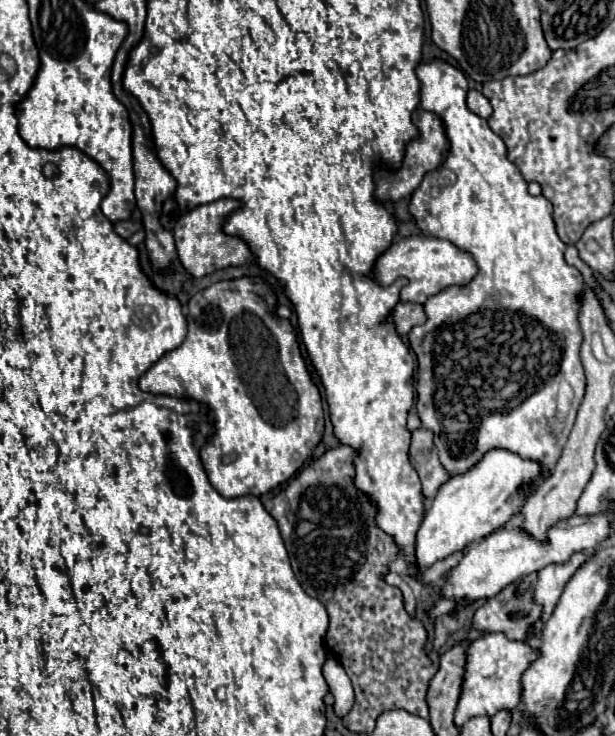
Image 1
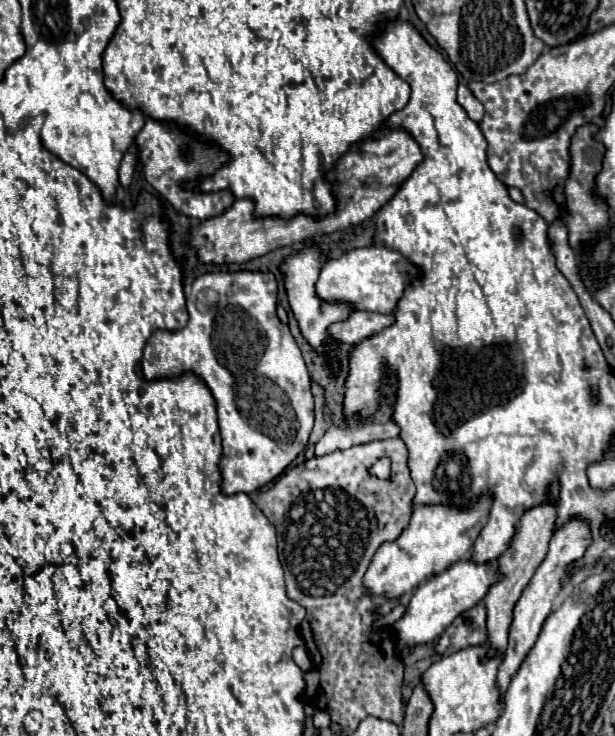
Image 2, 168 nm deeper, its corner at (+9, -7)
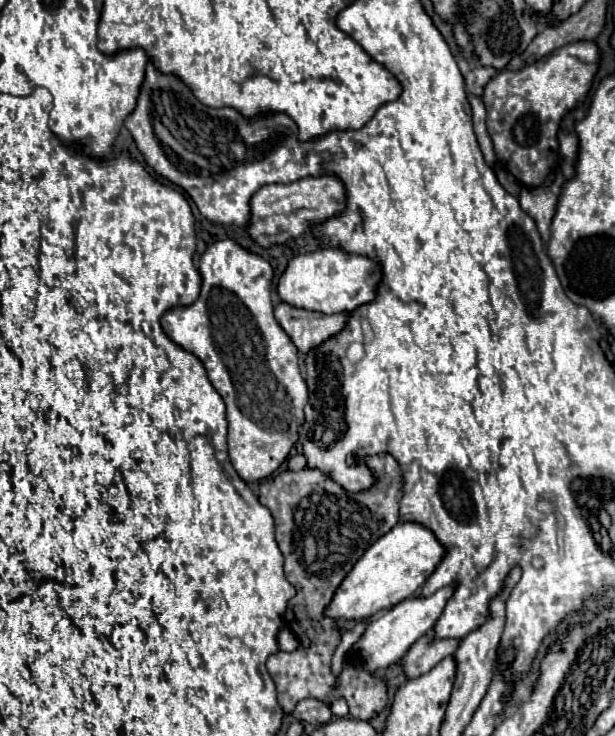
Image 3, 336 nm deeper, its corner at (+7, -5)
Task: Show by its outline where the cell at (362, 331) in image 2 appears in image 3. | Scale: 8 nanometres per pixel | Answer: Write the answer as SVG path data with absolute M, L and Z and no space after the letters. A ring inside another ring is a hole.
M276 300L274 318L282 326L282 330L290 336L294 346L302 354L306 354L310 348L314 348L320 342L324 342L326 338L338 334L346 324L348 314L340 312L340 314L328 316L328 314L318 314L318 312L294 308L286 302Z

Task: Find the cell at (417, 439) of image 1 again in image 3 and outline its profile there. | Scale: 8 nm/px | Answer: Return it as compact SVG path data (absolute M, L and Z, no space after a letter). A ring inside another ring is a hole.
M378 454L378 456L370 456L368 458L368 466L372 468L374 476L378 478L378 482L368 490L368 492L360 492L360 494L348 494L346 490L342 490L338 484L334 484L330 478L326 478L320 470L300 470L300 472L290 472L286 470L284 474L280 472L278 476L274 476L272 480L264 480L260 482L260 492L258 498L262 502L262 506L266 506L276 522L276 542L284 554L284 572L286 572L286 580L296 588L296 596L290 598L288 602L288 610L284 614L284 624L286 628L290 628L294 632L294 636L298 638L298 648L294 652L282 652L278 650L276 654L272 654L266 662L268 672L276 684L276 692L278 692L278 704L280 708L290 714L294 710L294 706L304 700L304 698L318 698L318 700L326 700L326 702L334 702L336 698L346 698L350 714L358 720L370 720L374 718L378 712L384 710L386 706L386 684L378 678L374 678L370 672L364 670L354 670L352 664L346 664L342 674L340 674L340 686L334 688L334 674L330 672L330 660L332 654L336 650L336 646L340 644L340 634L332 628L334 620L324 616L324 608L328 606L328 602L332 600L336 588L340 586L340 582L344 580L344 576L352 570L352 566L362 558L362 554L380 538L384 536L392 526L398 524L398 482L400 482L400 468L396 464L396 460L390 454Z

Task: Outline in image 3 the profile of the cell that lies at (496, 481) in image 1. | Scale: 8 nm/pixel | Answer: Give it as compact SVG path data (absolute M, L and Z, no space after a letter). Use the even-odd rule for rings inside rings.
M398 522L388 534L378 538L378 542L374 542L374 546L370 546L366 554L354 564L354 570L346 574L342 586L338 586L334 592L334 598L326 606L324 614L332 620L358 622L396 606L398 602L416 594L418 588L422 588L424 580L434 572L444 552L444 546L426 526L416 522Z

